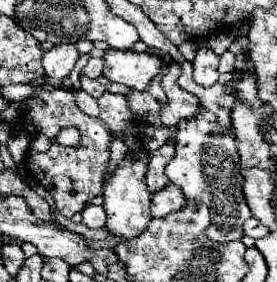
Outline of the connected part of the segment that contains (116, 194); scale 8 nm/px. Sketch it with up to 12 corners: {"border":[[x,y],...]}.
{"border":[[146,160],[120,162],[104,186],[106,228],[140,236],[150,216]]}

